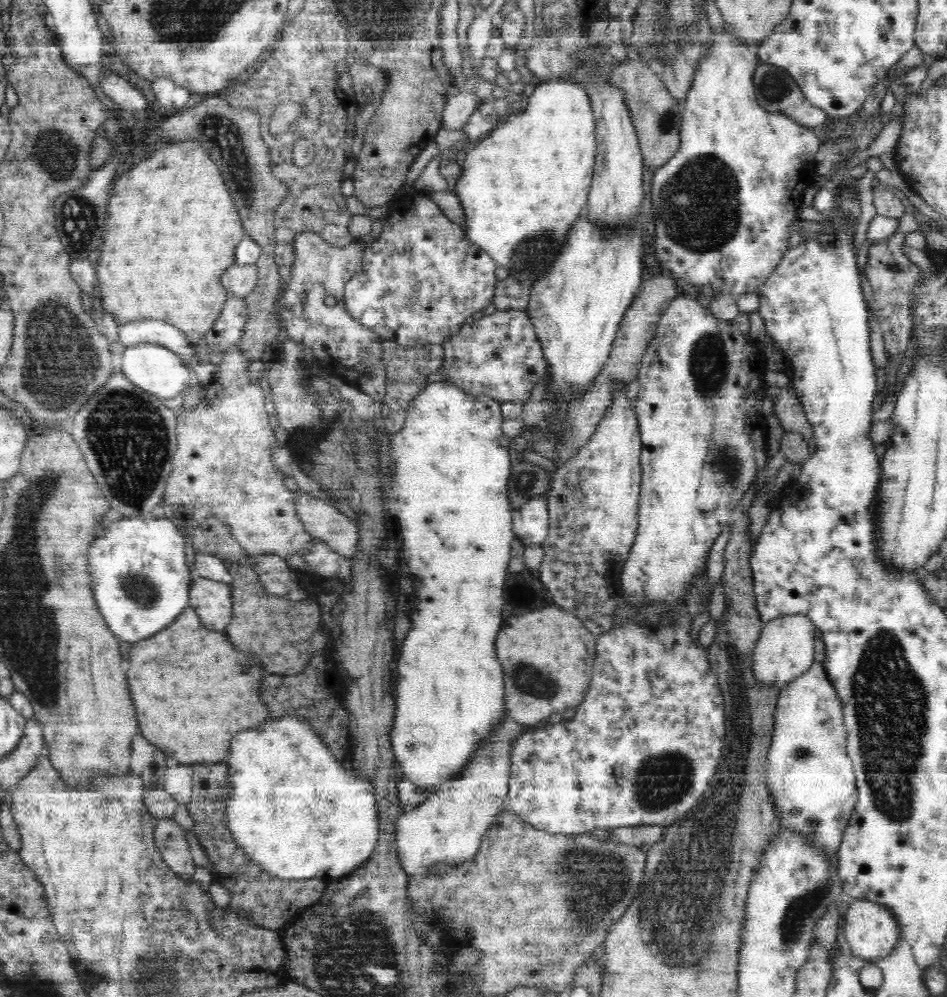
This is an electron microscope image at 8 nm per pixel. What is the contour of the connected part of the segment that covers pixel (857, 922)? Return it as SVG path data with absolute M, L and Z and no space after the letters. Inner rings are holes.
M854 900L844 912L842 926L844 938L849 944L846 950L851 956L860 957L866 961L892 954L894 946L900 940L900 923L896 921L892 911L880 903Z

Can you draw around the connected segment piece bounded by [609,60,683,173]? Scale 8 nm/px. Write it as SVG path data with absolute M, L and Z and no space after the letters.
M628 60L620 68L615 68L609 77L624 92L624 100L632 114L632 123L635 124L640 142L639 151L643 155L644 167L654 173L673 158L677 147L680 146L683 107L676 103L665 84L660 82L660 78L646 64L642 66L640 62Z

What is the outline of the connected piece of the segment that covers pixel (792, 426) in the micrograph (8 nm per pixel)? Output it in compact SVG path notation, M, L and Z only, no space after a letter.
M791 386L781 389L780 396L774 399L775 415L780 420L780 426L785 432L797 432L801 434L809 443L813 440L813 428L808 422L806 415L803 411L803 406L800 404L796 392Z

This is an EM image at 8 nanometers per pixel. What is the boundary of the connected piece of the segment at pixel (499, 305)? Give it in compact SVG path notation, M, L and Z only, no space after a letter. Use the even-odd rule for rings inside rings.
M508 276L507 279L496 283L493 303L498 311L522 310L524 311L529 303L530 287L522 284Z

